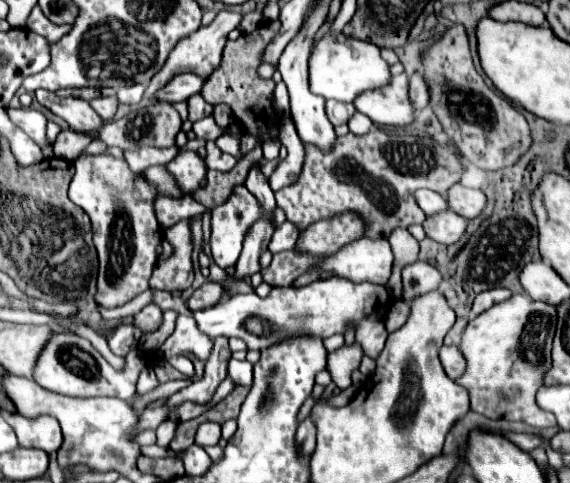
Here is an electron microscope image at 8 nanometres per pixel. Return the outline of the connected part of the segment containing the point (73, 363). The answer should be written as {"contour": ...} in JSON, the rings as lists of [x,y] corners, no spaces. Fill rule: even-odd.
{"contour":[[[54,334],[44,348],[34,372],[34,380],[56,394],[74,396],[74,398],[94,398],[94,396],[116,396],[122,400],[132,400],[136,394],[136,380],[140,370],[146,366],[146,360],[138,348],[128,352],[126,364],[122,370],[110,366],[104,356],[82,336],[76,334]]]}

